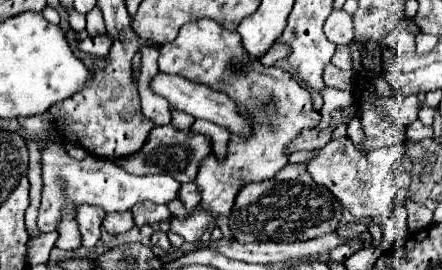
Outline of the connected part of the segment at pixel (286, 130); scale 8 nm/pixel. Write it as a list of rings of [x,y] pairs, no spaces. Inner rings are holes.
[[[196,20],[194,24],[184,24],[178,38],[170,44],[160,46],[160,58],[158,68],[166,74],[178,74],[192,82],[202,82],[206,86],[212,86],[214,90],[220,90],[228,94],[232,100],[236,100],[238,110],[242,114],[248,114],[254,122],[254,136],[240,138],[230,136],[228,142],[228,156],[226,160],[218,162],[214,154],[204,158],[200,164],[200,172],[196,176],[196,184],[202,190],[202,202],[186,220],[172,218],[170,230],[180,234],[186,242],[198,242],[206,228],[214,224],[216,216],[224,214],[228,216],[234,204],[236,194],[242,186],[250,182],[262,182],[272,178],[280,168],[288,164],[288,156],[284,154],[284,148],[292,138],[300,134],[302,128],[314,128],[320,124],[320,114],[312,108],[310,92],[300,86],[288,72],[272,66],[266,68],[260,62],[252,62],[248,72],[236,74],[232,72],[230,60],[232,56],[242,56],[242,40],[236,32],[228,32],[224,26],[216,24],[214,20]]]

